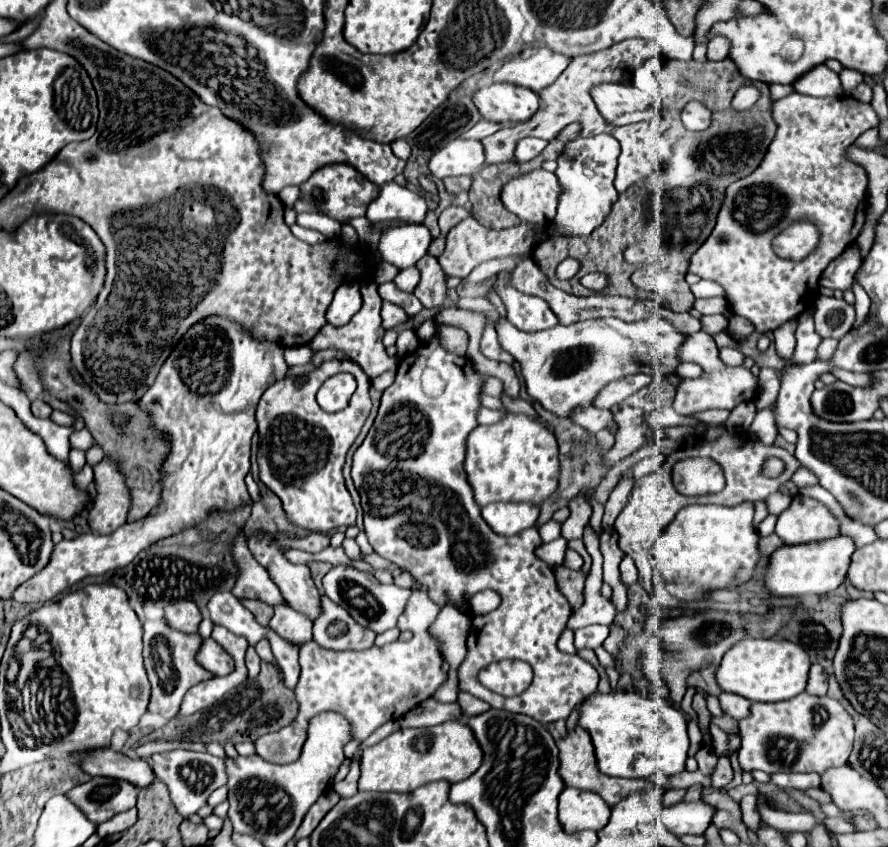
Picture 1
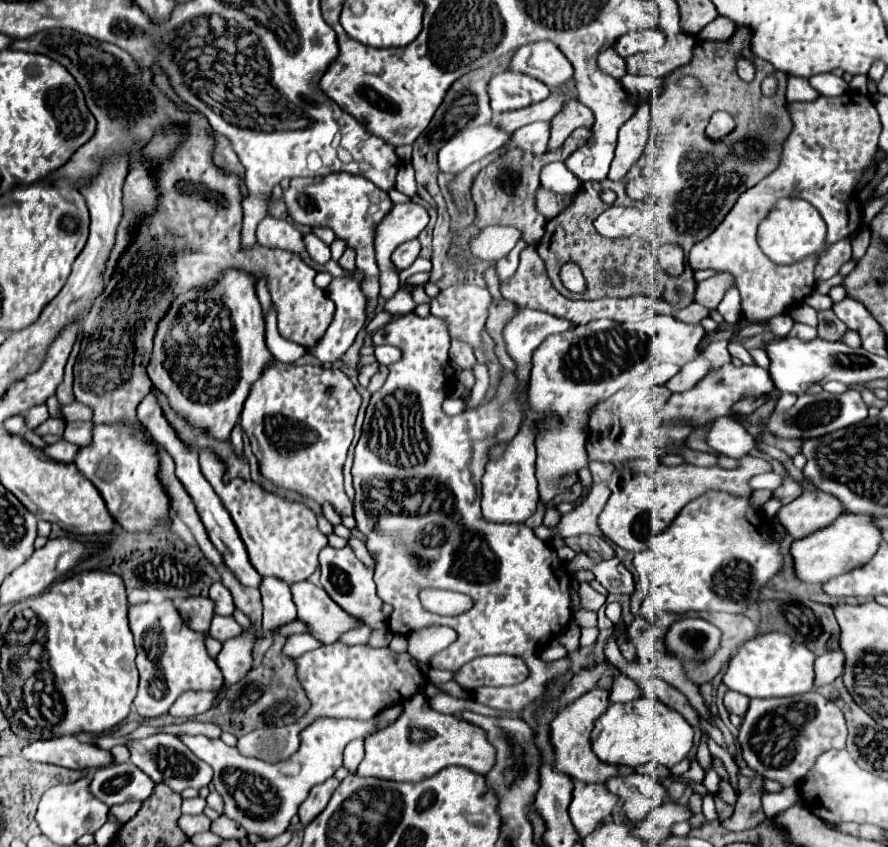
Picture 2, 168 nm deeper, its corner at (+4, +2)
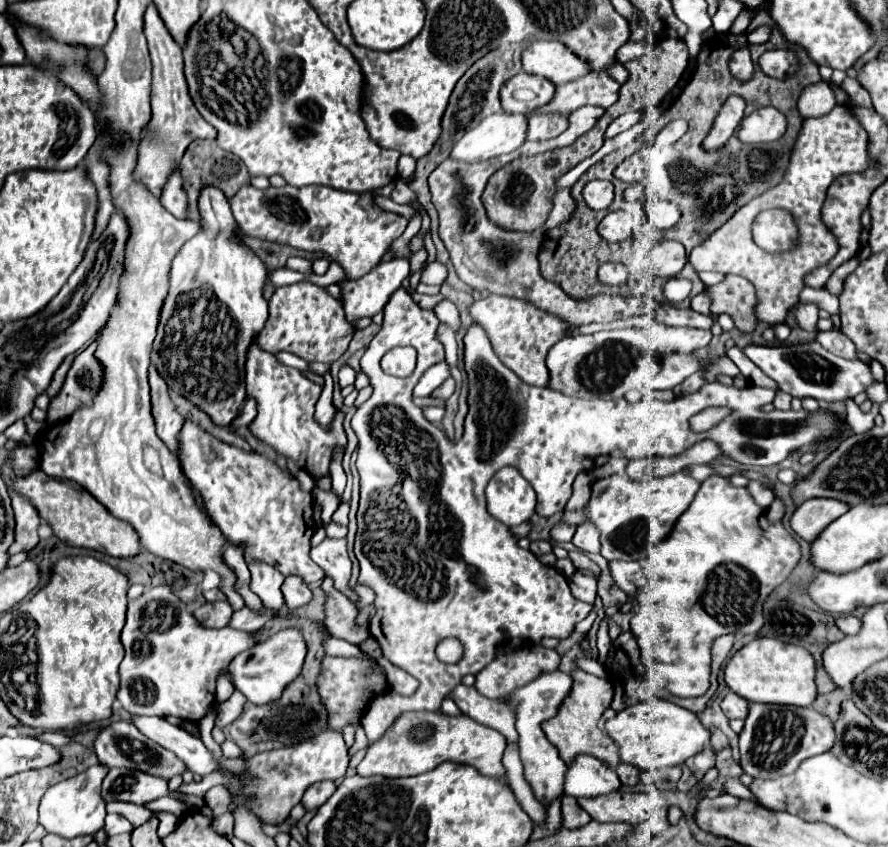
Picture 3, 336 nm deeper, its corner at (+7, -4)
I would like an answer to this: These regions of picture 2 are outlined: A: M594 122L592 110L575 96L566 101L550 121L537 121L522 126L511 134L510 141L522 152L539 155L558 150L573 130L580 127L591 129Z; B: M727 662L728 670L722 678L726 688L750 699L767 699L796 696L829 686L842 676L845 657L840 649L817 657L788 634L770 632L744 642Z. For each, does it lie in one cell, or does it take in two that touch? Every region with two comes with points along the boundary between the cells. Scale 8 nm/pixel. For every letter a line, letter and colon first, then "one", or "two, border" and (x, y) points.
A: two, border (549, 121), (546, 145), (549, 150)
B: two, border (816, 656), (813, 663), (813, 688)

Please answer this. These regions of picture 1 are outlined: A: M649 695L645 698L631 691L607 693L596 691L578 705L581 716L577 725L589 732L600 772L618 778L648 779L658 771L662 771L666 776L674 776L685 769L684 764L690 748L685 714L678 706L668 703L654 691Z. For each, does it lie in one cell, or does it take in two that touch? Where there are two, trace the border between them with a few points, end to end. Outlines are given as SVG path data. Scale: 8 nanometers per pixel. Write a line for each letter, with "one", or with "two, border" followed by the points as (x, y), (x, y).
A: one

